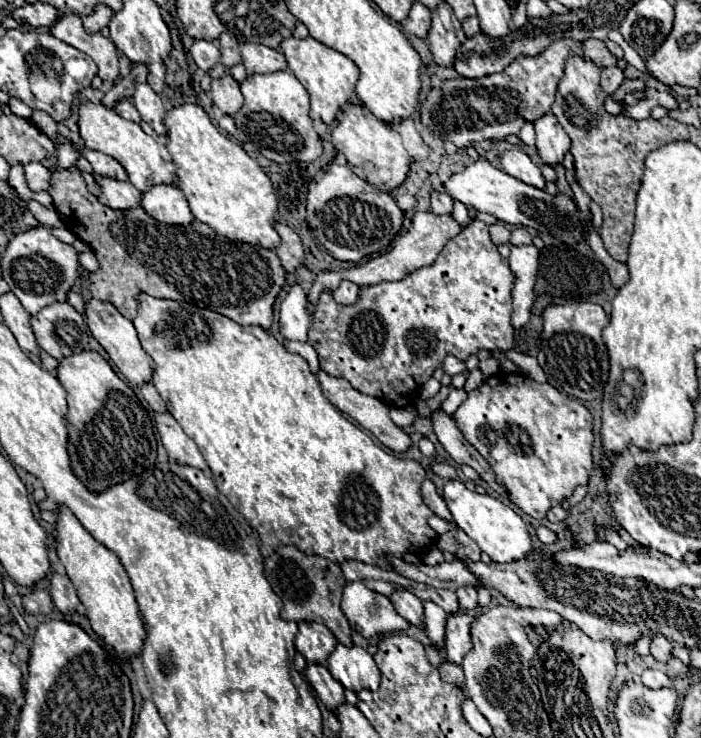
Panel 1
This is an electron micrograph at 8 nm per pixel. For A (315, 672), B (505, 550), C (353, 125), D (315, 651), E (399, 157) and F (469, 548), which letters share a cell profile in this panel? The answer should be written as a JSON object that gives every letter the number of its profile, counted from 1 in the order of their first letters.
{"A":1,"B":2,"C":3,"D":4,"E":3,"F":5}

